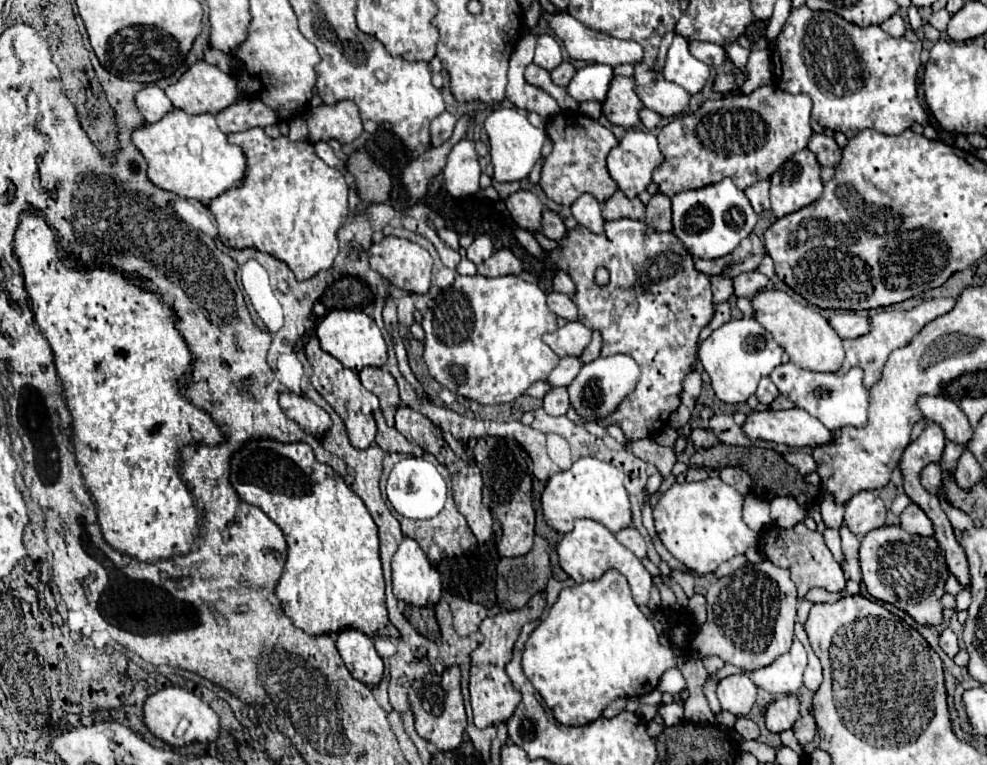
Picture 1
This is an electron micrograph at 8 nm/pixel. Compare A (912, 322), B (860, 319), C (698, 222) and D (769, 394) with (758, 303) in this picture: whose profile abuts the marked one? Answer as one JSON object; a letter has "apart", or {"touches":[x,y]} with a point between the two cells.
{"A":{"touches":[844,356]},"B":{"touches":[833,329]},"C":"apart","D":"apart"}

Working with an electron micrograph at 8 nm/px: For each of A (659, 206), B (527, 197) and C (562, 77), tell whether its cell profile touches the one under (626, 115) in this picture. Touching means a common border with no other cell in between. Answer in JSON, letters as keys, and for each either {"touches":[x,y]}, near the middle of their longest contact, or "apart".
{"A":"apart","B":"apart","C":"apart"}

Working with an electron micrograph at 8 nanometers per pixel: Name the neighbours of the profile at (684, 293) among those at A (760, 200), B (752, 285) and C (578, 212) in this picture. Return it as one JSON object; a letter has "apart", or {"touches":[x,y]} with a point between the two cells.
{"A":"apart","B":"apart","C":{"touches":[593,232]}}

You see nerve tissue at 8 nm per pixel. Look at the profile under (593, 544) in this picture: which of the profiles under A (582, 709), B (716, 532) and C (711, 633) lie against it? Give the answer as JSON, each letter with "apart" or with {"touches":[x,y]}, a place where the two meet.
{"A":{"touches":[620,574]},"B":"apart","C":"apart"}

